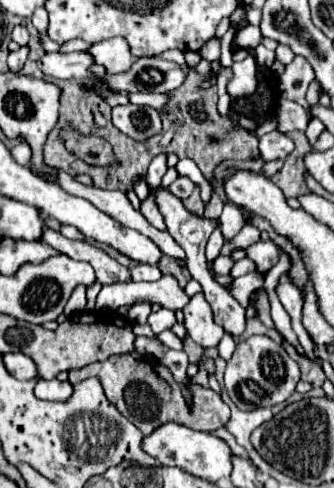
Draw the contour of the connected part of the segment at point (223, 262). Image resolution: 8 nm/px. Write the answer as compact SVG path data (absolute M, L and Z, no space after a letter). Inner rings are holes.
M219 255L214 259L214 273L216 275L229 275L234 261L229 256Z

